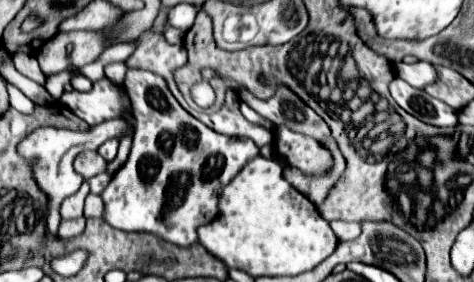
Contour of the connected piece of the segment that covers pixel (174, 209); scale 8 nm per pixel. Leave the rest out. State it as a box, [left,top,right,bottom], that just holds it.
[100,68,260,246]

